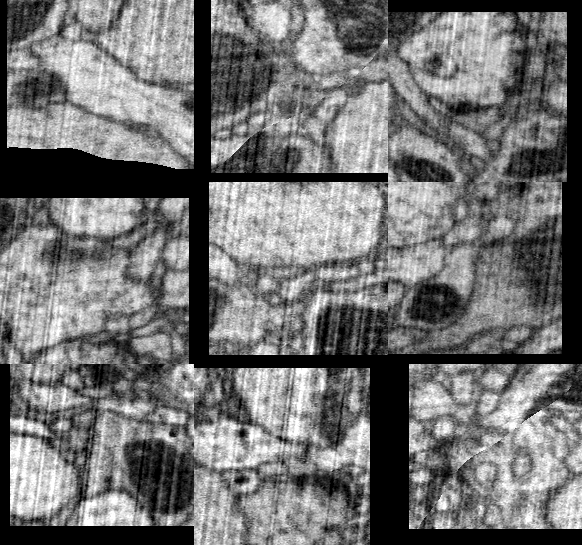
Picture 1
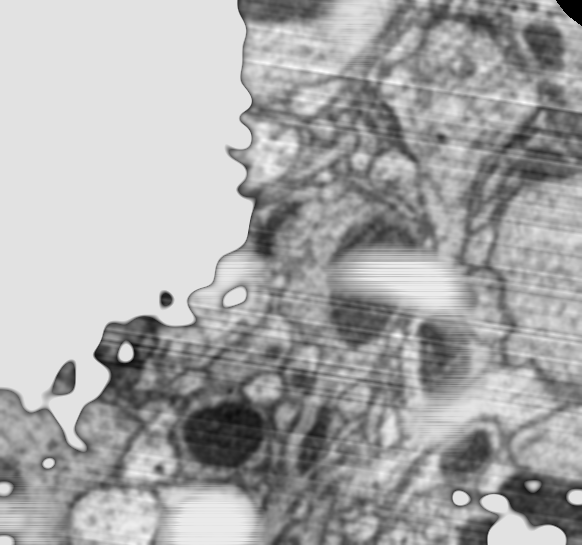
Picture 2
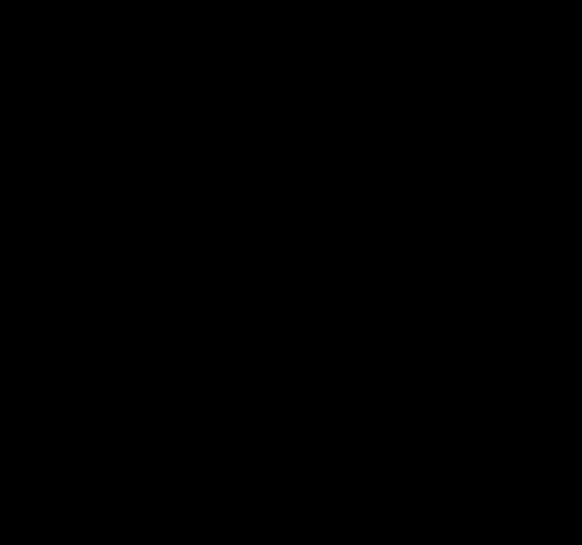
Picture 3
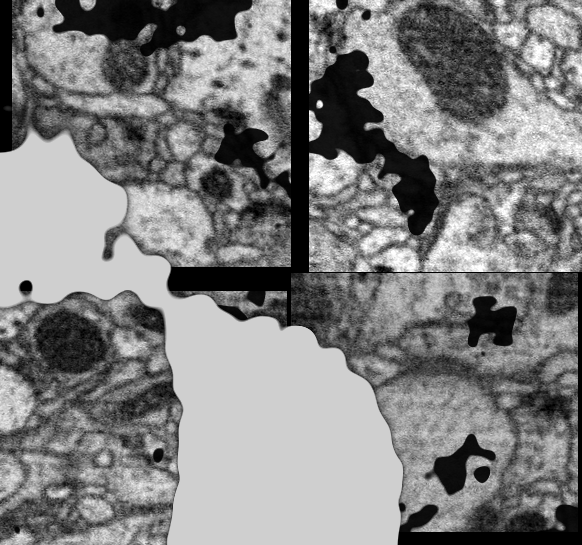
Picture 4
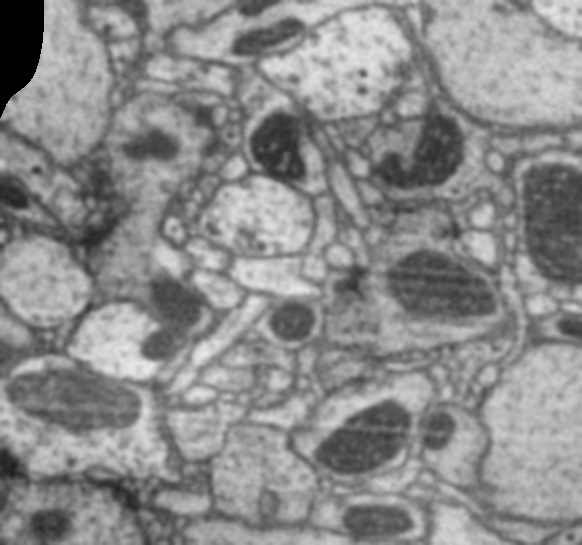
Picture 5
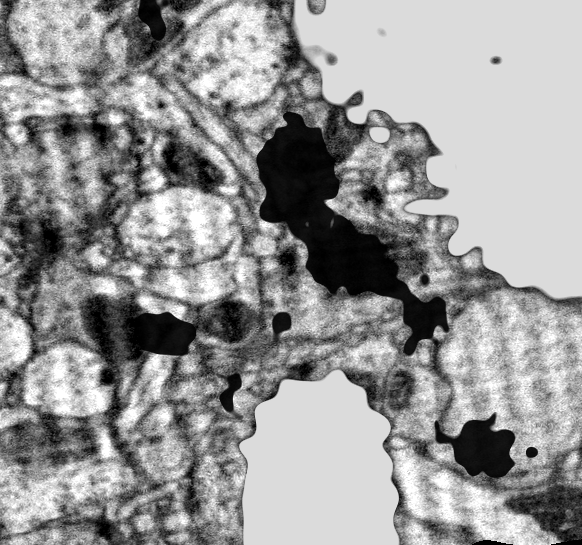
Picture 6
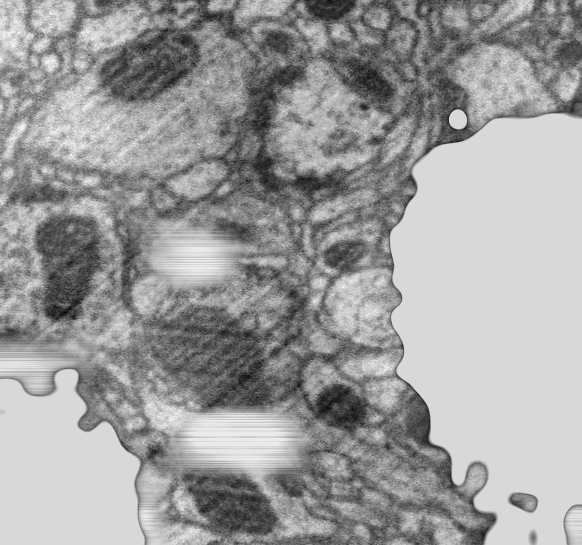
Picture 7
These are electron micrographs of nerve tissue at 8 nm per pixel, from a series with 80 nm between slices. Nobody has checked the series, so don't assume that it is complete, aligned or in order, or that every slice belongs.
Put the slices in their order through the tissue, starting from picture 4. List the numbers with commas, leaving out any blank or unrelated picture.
4, 2, 7, 1, 6, 5

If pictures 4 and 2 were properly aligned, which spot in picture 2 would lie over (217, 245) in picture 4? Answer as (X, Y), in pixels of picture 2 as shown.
(261, 286)

